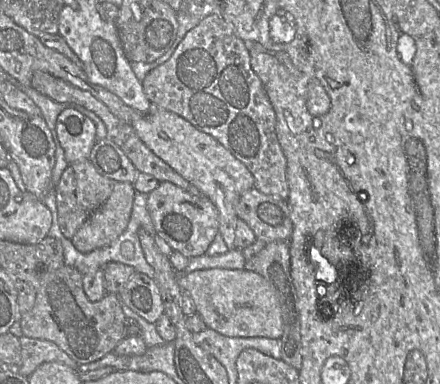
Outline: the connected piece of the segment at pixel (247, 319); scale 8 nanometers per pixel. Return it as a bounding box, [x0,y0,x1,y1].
[177,268,283,338]

